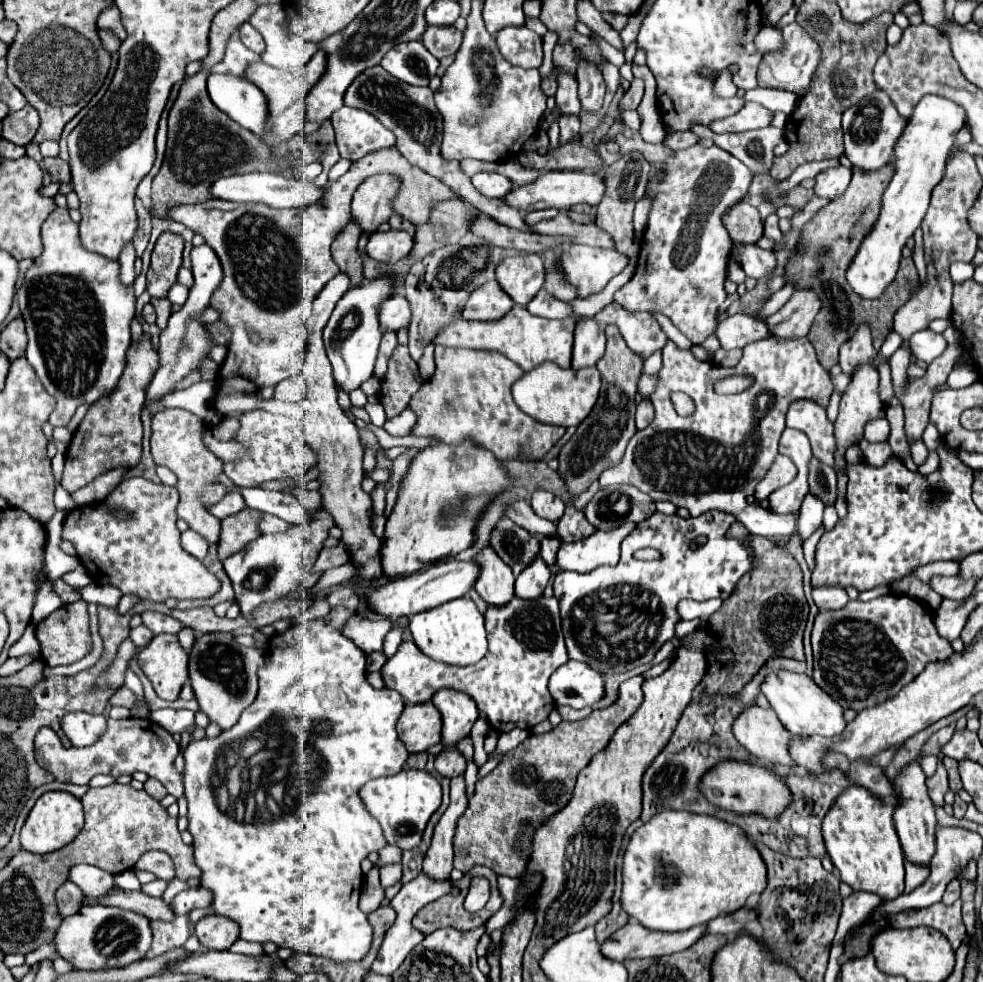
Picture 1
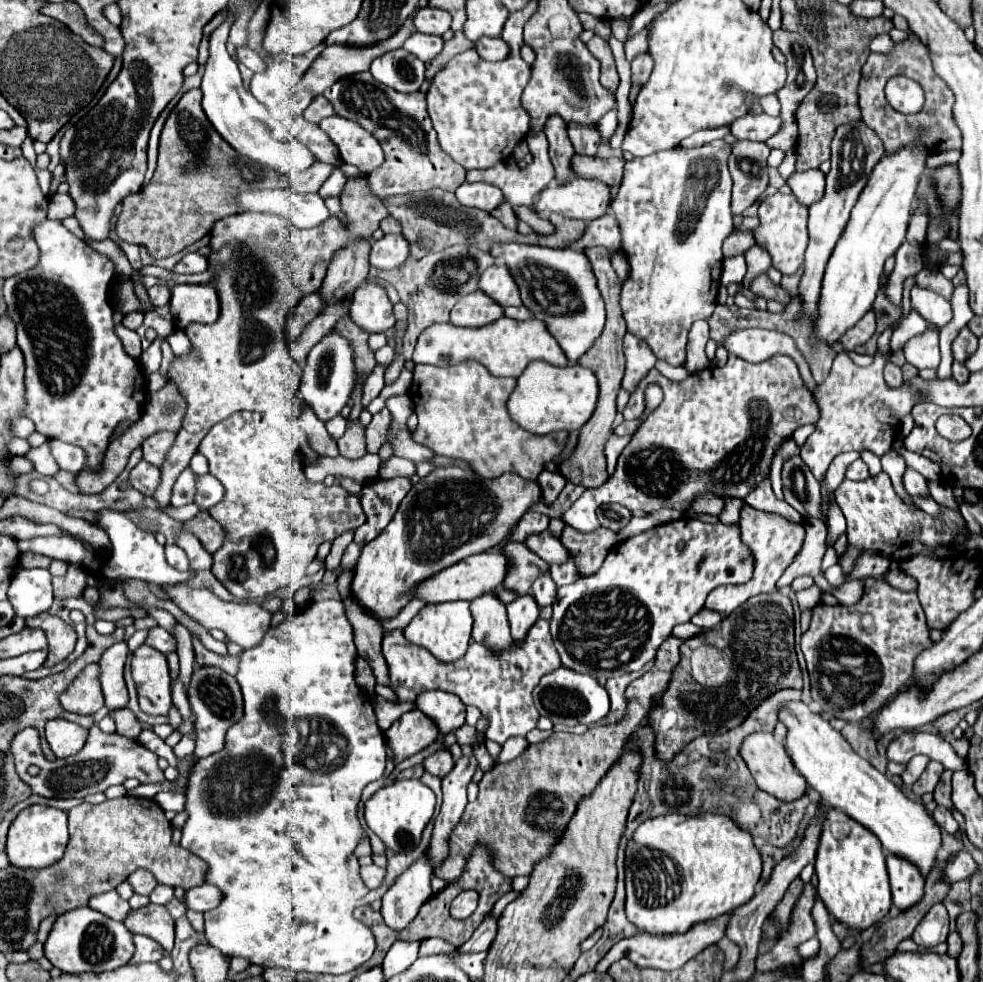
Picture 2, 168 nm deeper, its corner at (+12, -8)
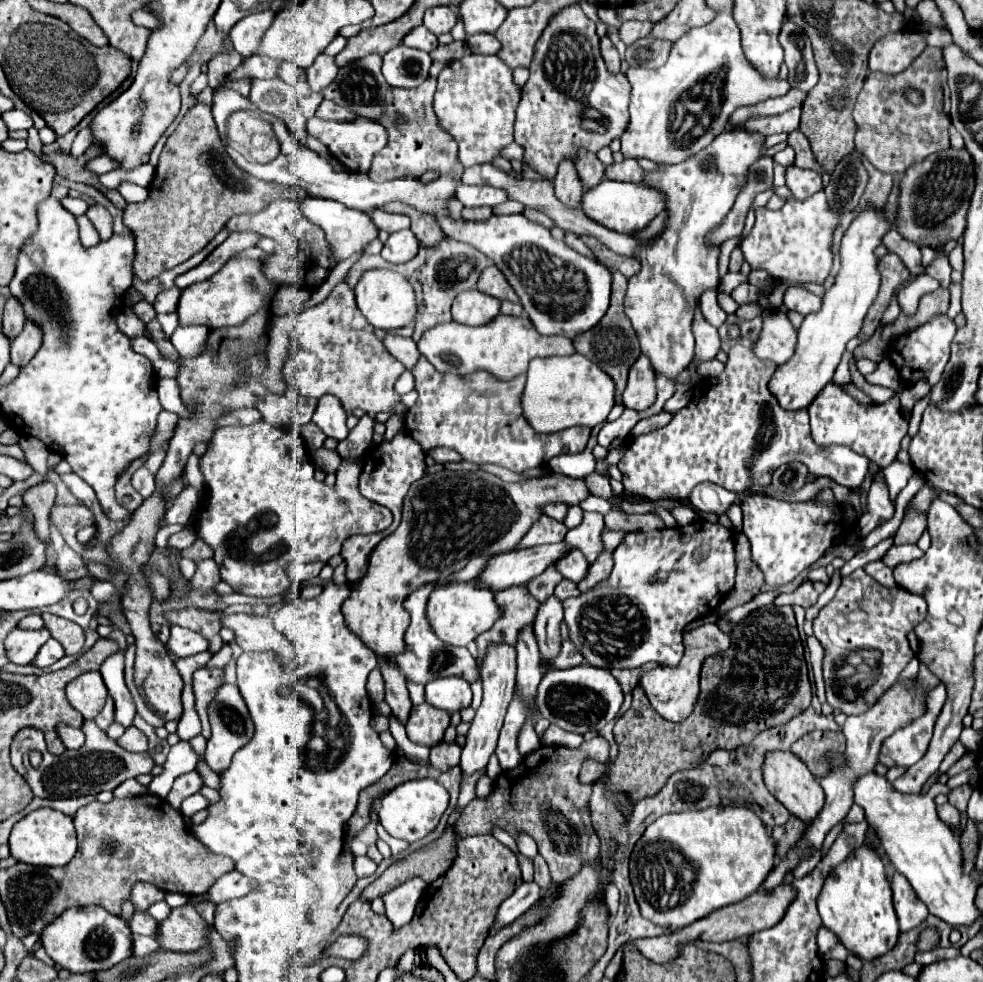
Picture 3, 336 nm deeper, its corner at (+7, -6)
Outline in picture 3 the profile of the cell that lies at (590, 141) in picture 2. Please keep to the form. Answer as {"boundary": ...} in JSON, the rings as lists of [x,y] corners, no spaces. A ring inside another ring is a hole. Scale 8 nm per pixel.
{"boundary":[[[586,152],[584,156],[580,156],[580,160],[576,160],[576,172],[584,184],[584,188],[594,188],[596,184],[600,184],[602,180],[606,180],[606,174],[604,174],[604,166],[602,162],[592,156],[590,152]]]}

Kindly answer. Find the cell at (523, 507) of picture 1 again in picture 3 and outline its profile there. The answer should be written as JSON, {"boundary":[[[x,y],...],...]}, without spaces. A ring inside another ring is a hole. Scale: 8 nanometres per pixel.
{"boundary":[[[574,548],[572,552],[568,552],[568,556],[564,556],[564,560],[560,560],[560,564],[556,564],[556,570],[564,578],[568,578],[568,580],[572,580],[572,582],[578,584],[588,574],[588,562],[582,556],[582,552]]]}

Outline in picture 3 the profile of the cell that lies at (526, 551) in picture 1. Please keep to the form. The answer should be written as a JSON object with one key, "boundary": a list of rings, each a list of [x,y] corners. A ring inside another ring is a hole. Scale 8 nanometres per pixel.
{"boundary":[[[552,566],[552,568],[548,568],[544,574],[540,574],[536,580],[528,582],[528,592],[530,592],[536,600],[544,602],[544,600],[548,600],[548,598],[554,594],[554,588],[556,588],[556,584],[560,584],[560,580],[562,580],[560,572]]]}

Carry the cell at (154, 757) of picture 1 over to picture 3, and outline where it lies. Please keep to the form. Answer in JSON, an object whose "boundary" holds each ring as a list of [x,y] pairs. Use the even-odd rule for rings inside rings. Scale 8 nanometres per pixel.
{"boundary":[[[84,720],[82,732],[86,734],[86,742],[80,750],[66,750],[64,754],[56,756],[46,750],[46,742],[42,738],[40,730],[24,728],[14,736],[12,742],[12,766],[16,768],[18,774],[22,774],[24,780],[28,780],[34,796],[38,798],[76,798],[76,796],[86,796],[86,794],[98,794],[102,790],[114,790],[118,784],[122,784],[128,778],[136,778],[140,774],[150,774],[154,768],[154,760],[142,752],[142,754],[132,754],[124,752],[112,738],[102,732],[94,720]],[[30,750],[40,750],[42,752],[42,762],[38,768],[30,766],[28,752]]]}

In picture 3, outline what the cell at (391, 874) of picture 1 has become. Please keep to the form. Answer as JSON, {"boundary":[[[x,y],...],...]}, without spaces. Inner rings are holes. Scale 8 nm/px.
{"boundary":[[[356,856],[354,858],[354,872],[358,878],[372,876],[376,872],[376,864],[368,856]]]}

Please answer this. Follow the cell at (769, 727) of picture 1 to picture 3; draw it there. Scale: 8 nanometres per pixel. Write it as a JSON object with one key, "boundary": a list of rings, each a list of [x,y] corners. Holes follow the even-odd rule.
{"boundary":[[[772,752],[766,756],[764,782],[766,782],[768,790],[774,794],[774,798],[780,800],[786,806],[786,810],[792,816],[800,818],[804,824],[810,824],[812,820],[816,820],[816,816],[820,814],[820,810],[824,806],[822,786],[816,782],[816,778],[806,768],[806,764],[802,760],[798,760],[792,752]]]}

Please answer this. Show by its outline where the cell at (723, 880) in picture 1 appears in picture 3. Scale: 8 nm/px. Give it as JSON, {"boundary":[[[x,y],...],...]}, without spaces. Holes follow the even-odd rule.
{"boundary":[[[712,806],[698,812],[664,814],[652,822],[630,856],[630,880],[642,916],[662,928],[678,930],[708,916],[716,908],[748,898],[772,872],[774,858],[776,840],[766,832],[756,814],[744,806]]]}

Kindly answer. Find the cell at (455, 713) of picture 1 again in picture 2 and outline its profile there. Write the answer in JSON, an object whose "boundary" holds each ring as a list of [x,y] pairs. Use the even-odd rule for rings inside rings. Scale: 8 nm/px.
{"boundary":[[[443,690],[419,694],[415,706],[437,724],[441,734],[455,732],[465,724],[465,704],[461,702],[461,698],[455,698],[453,694],[447,694]]]}

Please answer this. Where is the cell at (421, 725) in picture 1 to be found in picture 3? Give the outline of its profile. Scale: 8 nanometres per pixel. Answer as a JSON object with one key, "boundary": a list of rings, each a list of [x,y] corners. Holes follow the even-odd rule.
{"boundary":[[[424,702],[412,708],[410,718],[406,722],[406,734],[412,742],[432,748],[434,744],[442,742],[448,726],[450,726],[450,714],[442,708],[434,708]]]}

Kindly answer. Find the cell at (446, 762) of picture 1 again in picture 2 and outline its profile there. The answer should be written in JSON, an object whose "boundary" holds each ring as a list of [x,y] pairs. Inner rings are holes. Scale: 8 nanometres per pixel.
{"boundary":[[[437,750],[435,754],[427,756],[425,762],[423,762],[425,770],[427,770],[429,774],[437,776],[437,778],[445,778],[445,776],[453,770],[453,764],[455,764],[455,762],[453,762],[453,758],[451,758],[451,752],[447,752],[447,750]]]}

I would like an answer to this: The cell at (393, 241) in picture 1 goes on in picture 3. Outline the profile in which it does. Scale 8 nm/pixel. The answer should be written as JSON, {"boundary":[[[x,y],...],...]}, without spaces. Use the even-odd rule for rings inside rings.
{"boundary":[[[400,230],[400,232],[390,234],[390,238],[386,240],[382,248],[382,258],[392,264],[408,262],[418,254],[418,246],[420,244],[410,230]]]}

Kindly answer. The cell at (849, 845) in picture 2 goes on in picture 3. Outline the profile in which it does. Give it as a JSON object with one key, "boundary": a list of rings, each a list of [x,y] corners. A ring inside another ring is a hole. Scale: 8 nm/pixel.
{"boundary":[[[868,844],[852,852],[852,856],[844,860],[840,868],[832,870],[832,876],[828,876],[818,896],[818,912],[824,928],[834,932],[840,944],[864,962],[876,960],[896,946],[900,930],[892,906],[892,890],[886,878],[884,860],[880,860],[880,856],[876,856]]]}

